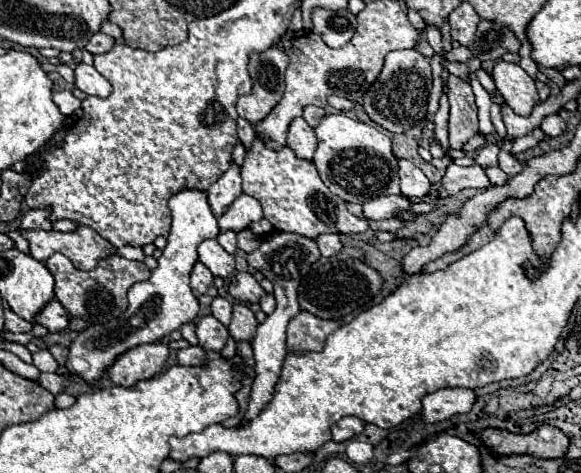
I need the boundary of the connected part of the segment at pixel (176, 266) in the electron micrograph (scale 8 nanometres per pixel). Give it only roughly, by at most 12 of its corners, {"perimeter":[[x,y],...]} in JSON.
{"perimeter":[[207,191],[169,199],[169,243],[129,289],[117,323],[93,325],[67,361],[91,385],[115,355],[198,315],[189,275],[217,237]]}

